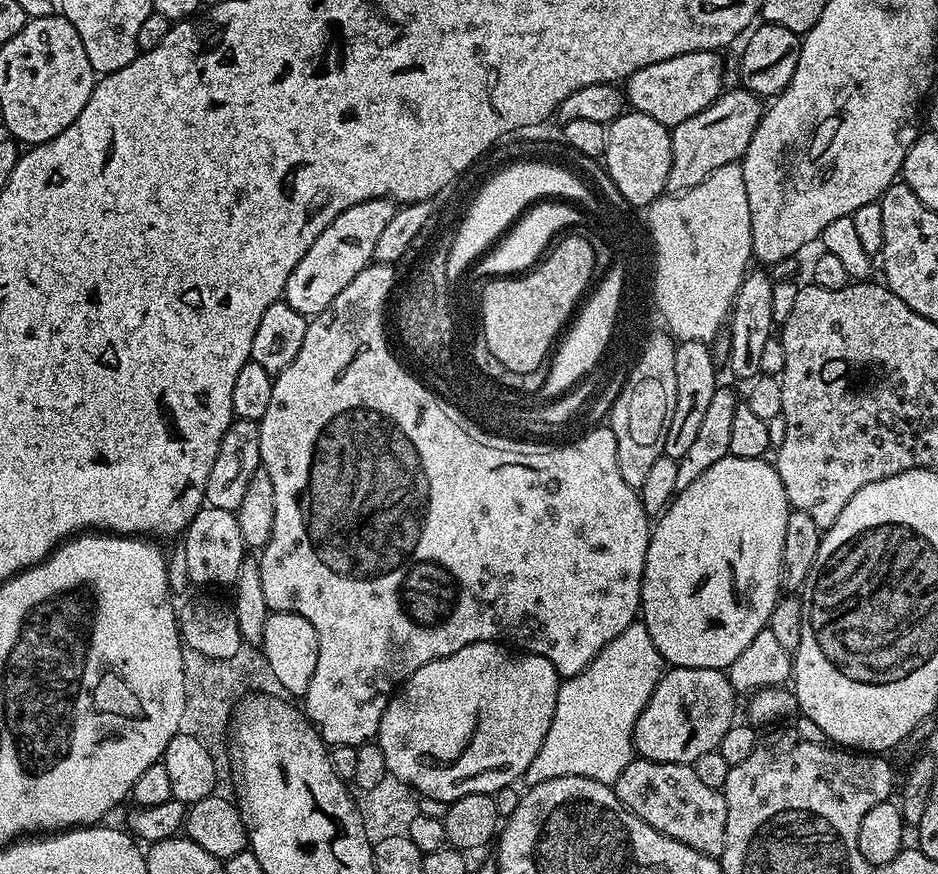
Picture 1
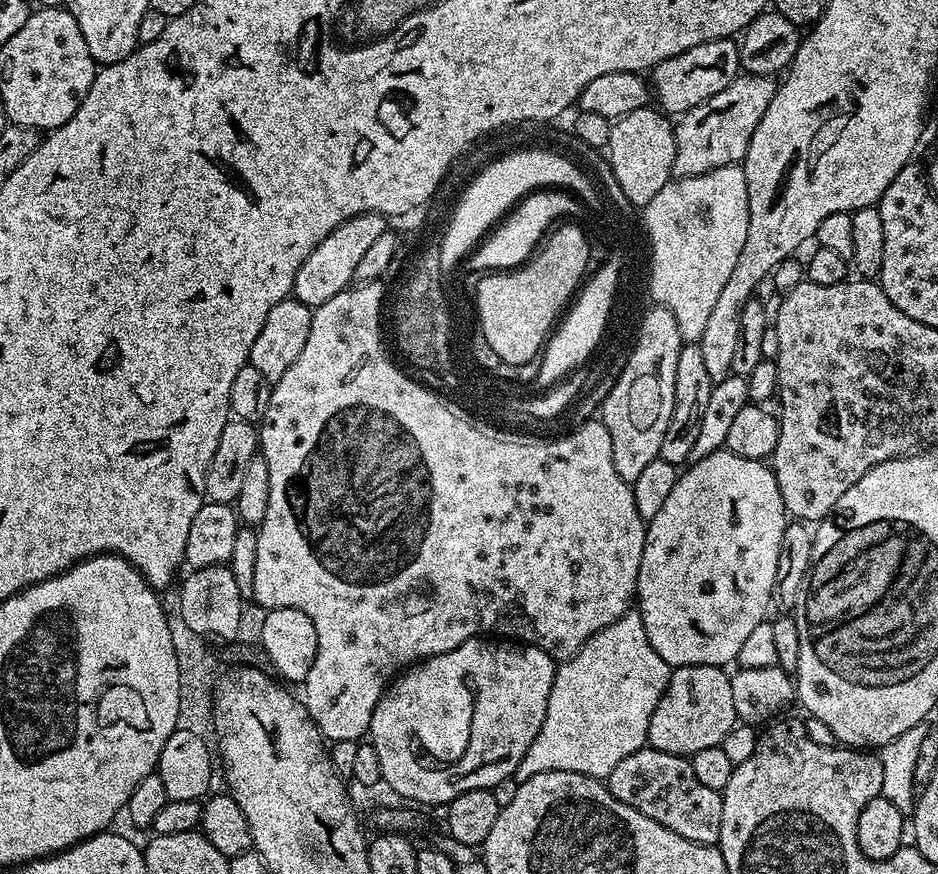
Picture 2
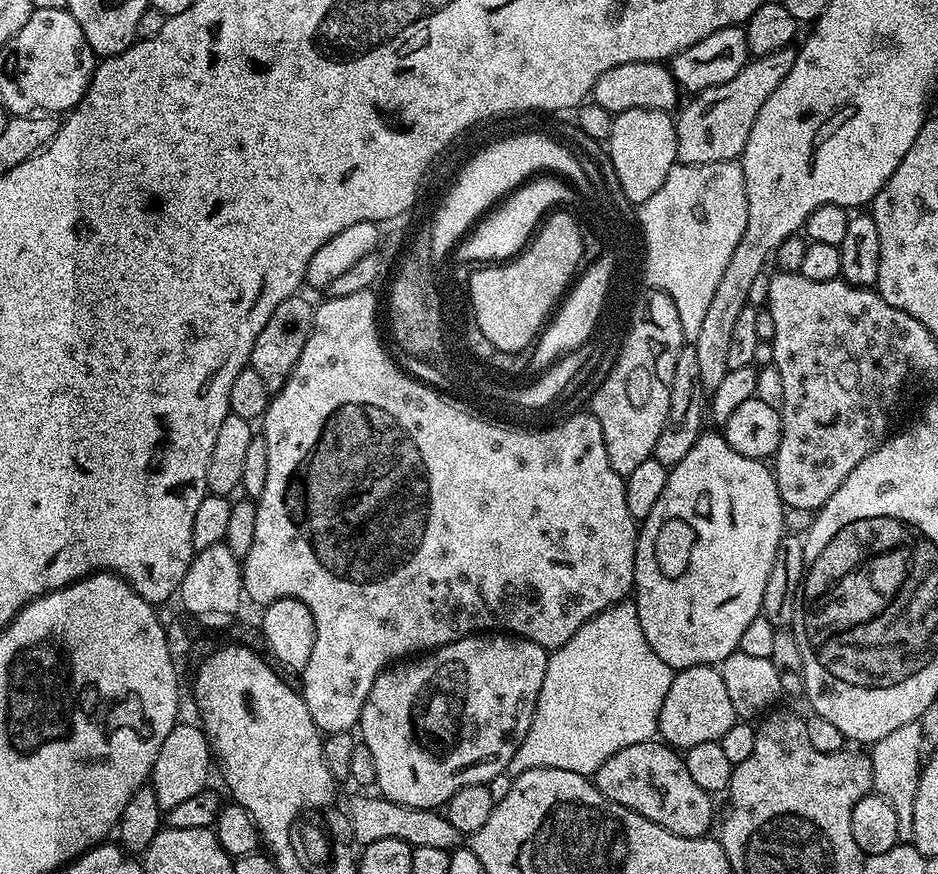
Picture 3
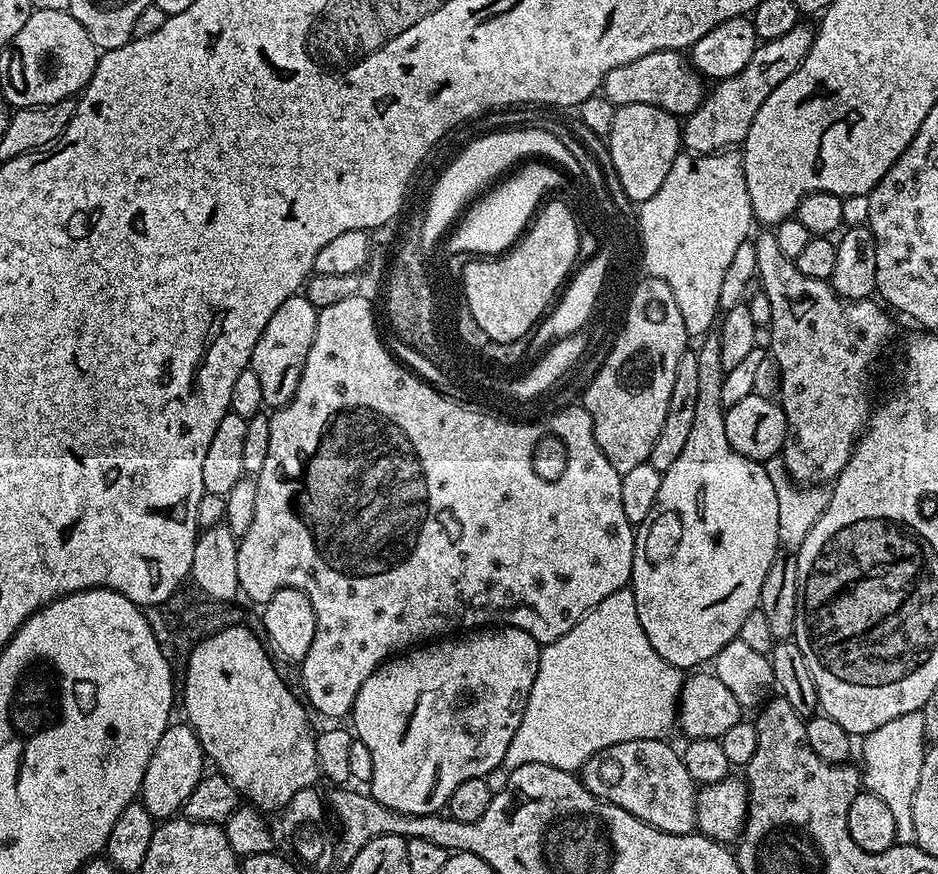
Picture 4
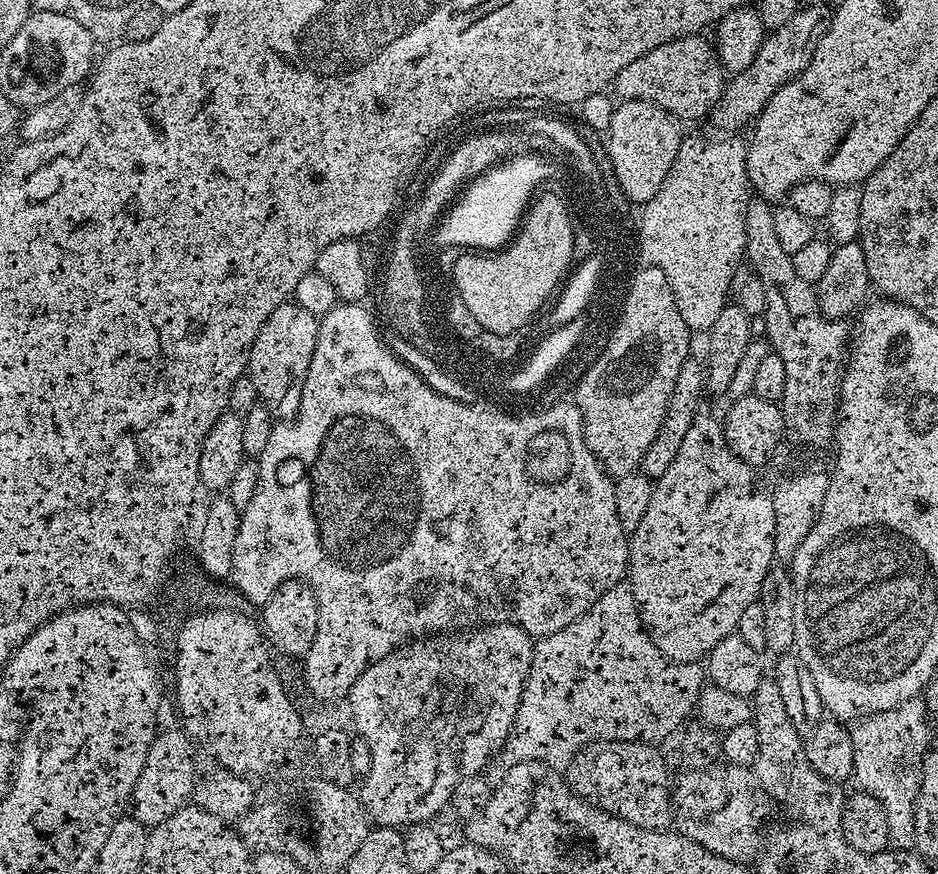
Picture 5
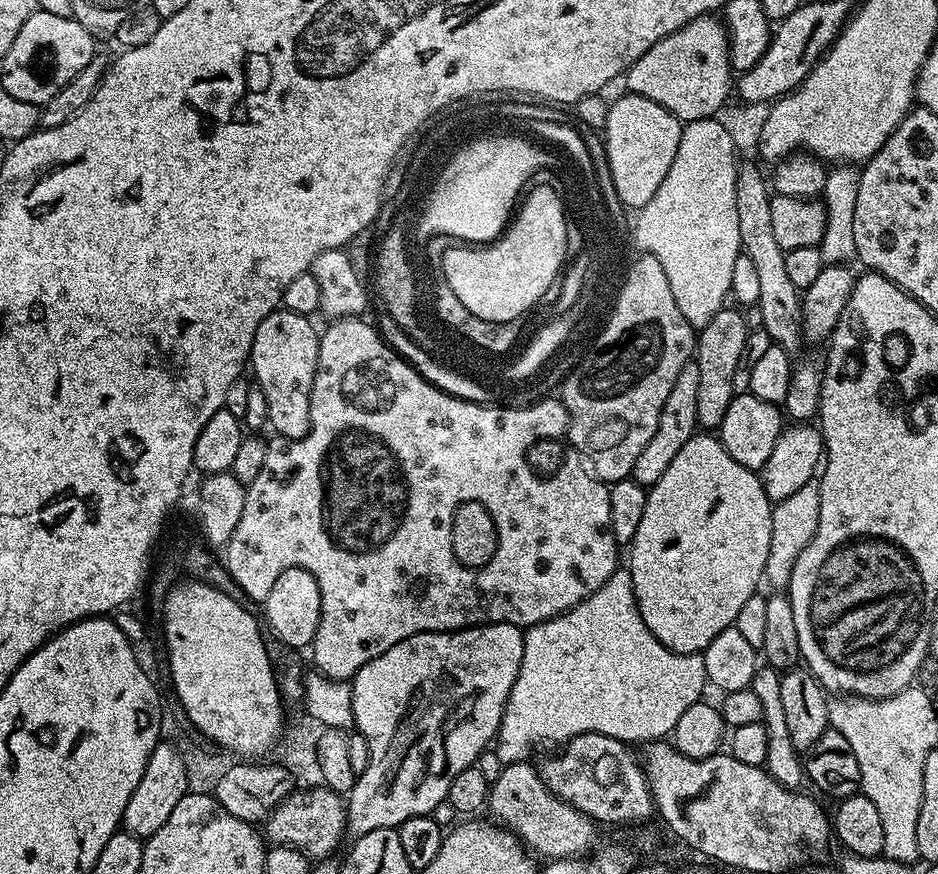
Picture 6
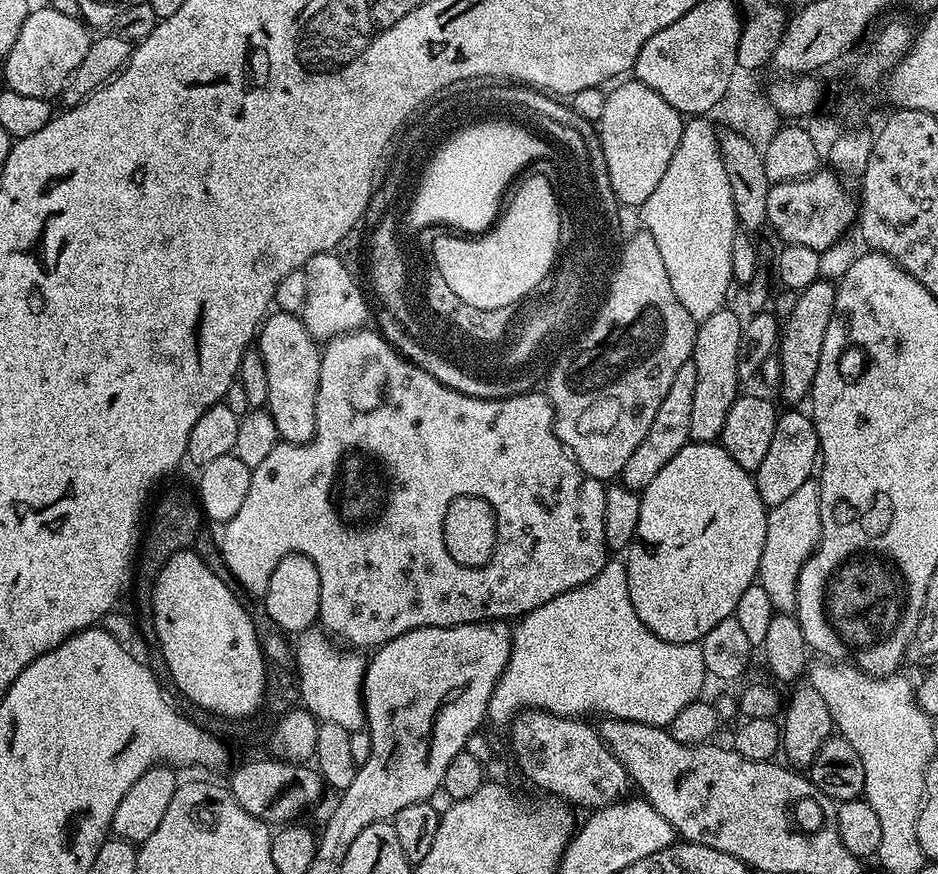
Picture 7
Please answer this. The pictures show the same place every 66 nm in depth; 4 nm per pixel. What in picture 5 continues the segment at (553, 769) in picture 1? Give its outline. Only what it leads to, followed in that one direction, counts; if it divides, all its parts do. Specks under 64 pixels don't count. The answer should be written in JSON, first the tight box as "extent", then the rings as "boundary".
{"extent":[498,582,706,770],"boundary":[[[627,582],[615,584],[601,594],[598,602],[588,607],[586,614],[533,643],[530,672],[512,729],[498,753],[498,759],[507,769],[518,766],[518,762],[542,762],[563,770],[574,754],[592,740],[661,742],[671,732],[676,734],[681,731],[682,725],[689,719],[687,716],[691,712],[693,715],[705,687],[706,672],[699,663],[673,664],[664,657],[662,650],[658,650],[658,646],[654,646],[634,602],[632,585]]]}

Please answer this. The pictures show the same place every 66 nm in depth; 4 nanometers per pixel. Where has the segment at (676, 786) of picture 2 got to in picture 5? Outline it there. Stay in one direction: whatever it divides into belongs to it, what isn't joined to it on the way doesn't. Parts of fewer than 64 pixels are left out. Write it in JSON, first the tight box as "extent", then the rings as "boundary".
{"extent":[562,740,674,832],"boundary":[[[592,740],[574,754],[562,775],[586,802],[639,828],[662,832],[674,824],[674,780],[668,777],[668,764],[656,748],[655,743],[642,740]]]}

